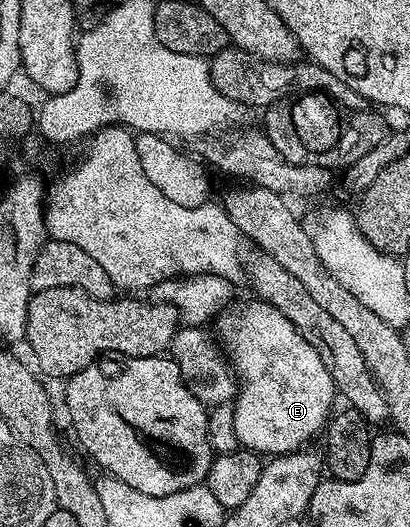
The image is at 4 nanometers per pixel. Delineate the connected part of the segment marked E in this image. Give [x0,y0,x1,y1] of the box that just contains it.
[215,299,339,455]

